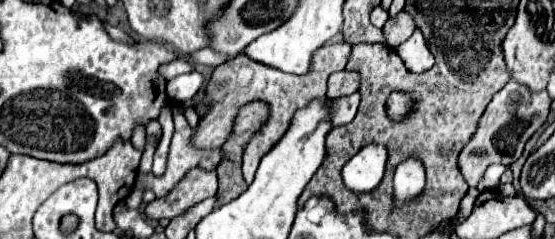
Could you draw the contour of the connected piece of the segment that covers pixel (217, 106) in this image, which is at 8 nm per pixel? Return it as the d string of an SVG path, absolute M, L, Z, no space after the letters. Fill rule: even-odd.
M349 43L323 45L321 49L317 49L313 53L311 69L305 75L283 73L283 71L277 71L275 67L269 69L263 63L253 63L253 59L249 59L245 53L239 53L237 57L221 63L219 67L215 67L215 71L207 83L205 99L203 99L207 111L199 119L199 123L191 135L191 145L197 149L221 147L225 143L227 135L231 133L233 119L237 115L237 109L243 103L255 101L255 99L269 103L271 105L269 123L265 123L263 129L249 141L243 155L243 177L248 185L251 184L261 161L261 155L265 155L265 151L269 151L269 147L273 147L273 143L277 143L277 139L281 139L281 135L285 135L285 131L289 129L289 119L293 119L295 111L305 107L305 103L309 103L309 99L326 98L329 112L332 115L333 126L345 125L355 117L361 101L360 93L357 91L359 89L359 75L357 73L353 75L351 71L342 71L349 60L349 51L351 51ZM336 71L339 73L334 73ZM326 91L329 97L339 97L339 99L328 99Z

